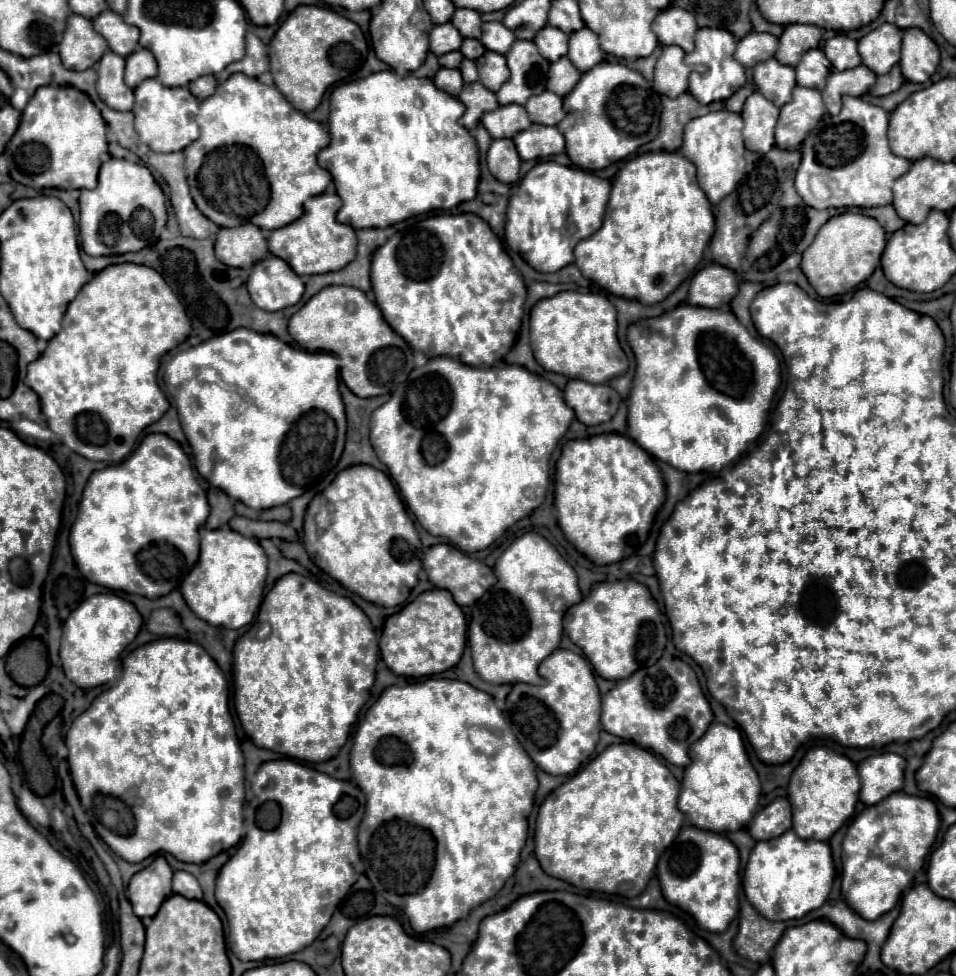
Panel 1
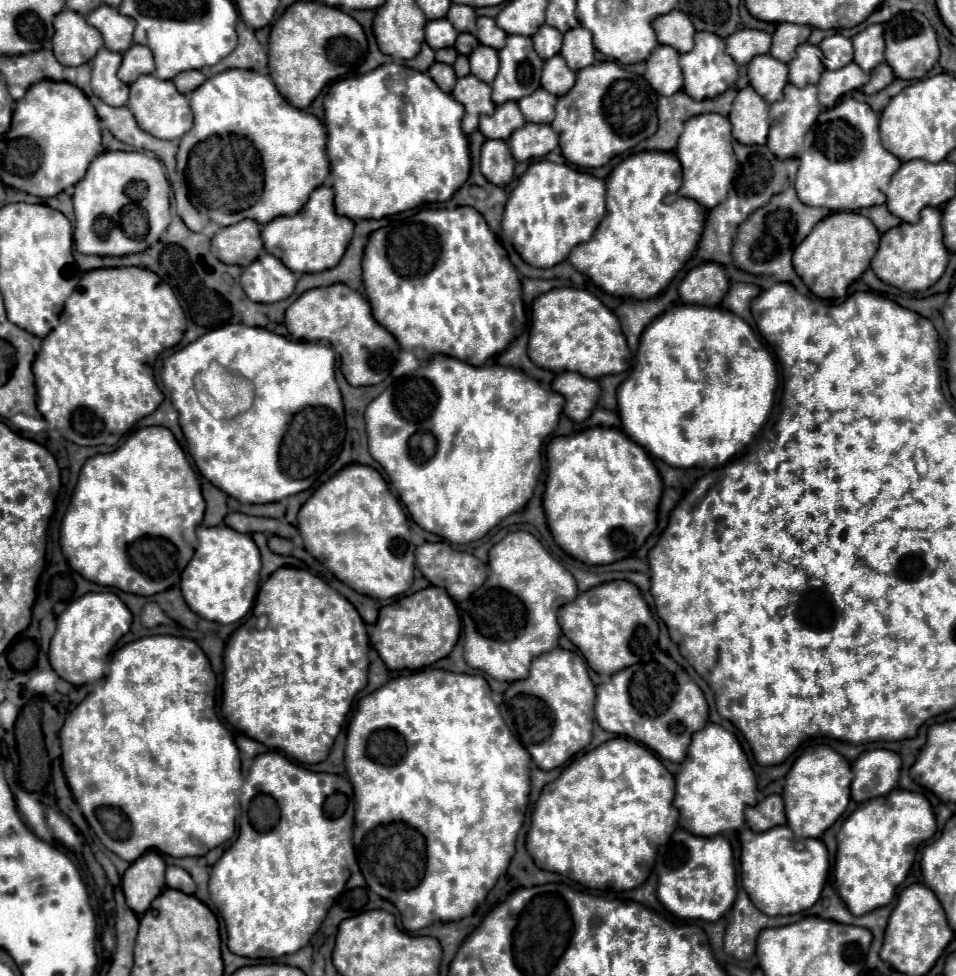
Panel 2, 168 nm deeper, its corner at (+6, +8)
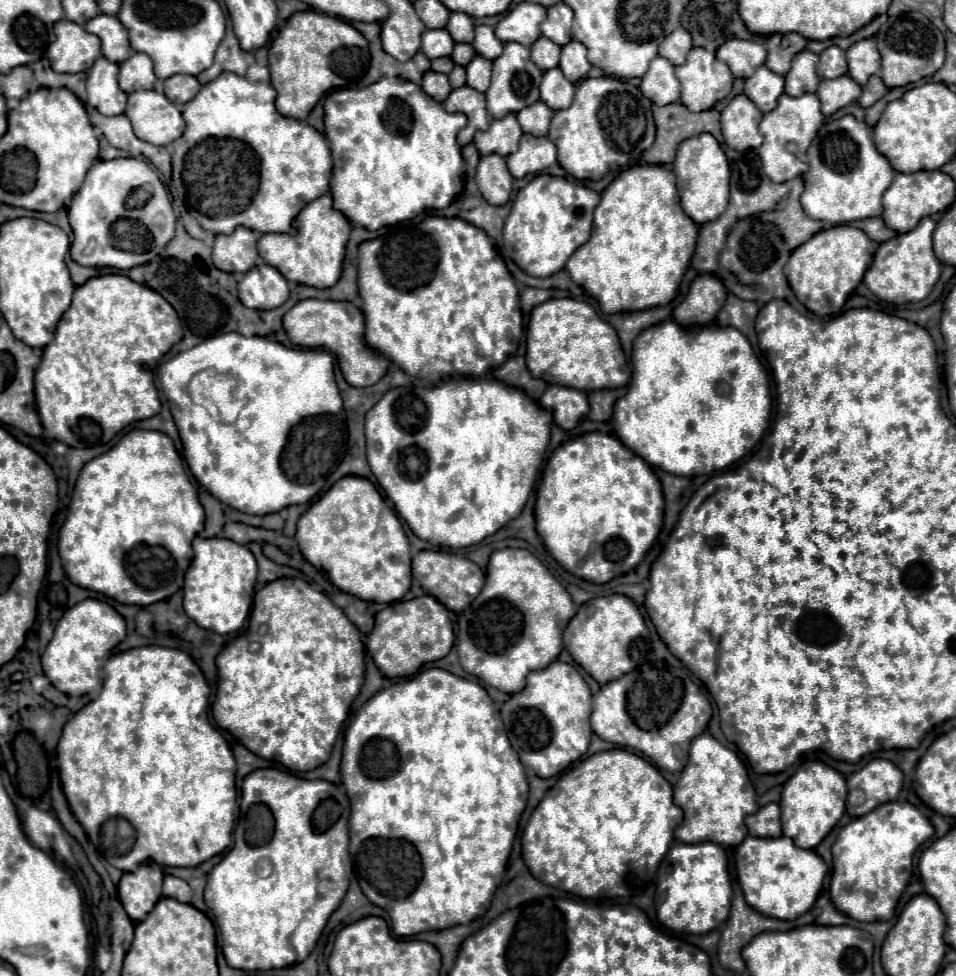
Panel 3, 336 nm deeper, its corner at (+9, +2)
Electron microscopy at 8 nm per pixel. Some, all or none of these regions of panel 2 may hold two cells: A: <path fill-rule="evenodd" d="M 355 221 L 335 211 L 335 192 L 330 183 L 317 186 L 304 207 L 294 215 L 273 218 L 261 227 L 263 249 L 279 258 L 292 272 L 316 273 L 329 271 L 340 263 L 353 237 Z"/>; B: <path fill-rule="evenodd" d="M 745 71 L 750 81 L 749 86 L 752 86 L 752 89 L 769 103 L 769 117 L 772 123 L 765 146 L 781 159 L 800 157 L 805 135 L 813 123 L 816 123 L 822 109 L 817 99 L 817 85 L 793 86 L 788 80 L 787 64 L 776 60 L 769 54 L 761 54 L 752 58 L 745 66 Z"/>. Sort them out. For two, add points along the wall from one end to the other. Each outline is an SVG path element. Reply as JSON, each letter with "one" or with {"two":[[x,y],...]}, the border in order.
{"A":"one","B":{"two":[[789,83],[783,88],[782,97],[769,105]]}}

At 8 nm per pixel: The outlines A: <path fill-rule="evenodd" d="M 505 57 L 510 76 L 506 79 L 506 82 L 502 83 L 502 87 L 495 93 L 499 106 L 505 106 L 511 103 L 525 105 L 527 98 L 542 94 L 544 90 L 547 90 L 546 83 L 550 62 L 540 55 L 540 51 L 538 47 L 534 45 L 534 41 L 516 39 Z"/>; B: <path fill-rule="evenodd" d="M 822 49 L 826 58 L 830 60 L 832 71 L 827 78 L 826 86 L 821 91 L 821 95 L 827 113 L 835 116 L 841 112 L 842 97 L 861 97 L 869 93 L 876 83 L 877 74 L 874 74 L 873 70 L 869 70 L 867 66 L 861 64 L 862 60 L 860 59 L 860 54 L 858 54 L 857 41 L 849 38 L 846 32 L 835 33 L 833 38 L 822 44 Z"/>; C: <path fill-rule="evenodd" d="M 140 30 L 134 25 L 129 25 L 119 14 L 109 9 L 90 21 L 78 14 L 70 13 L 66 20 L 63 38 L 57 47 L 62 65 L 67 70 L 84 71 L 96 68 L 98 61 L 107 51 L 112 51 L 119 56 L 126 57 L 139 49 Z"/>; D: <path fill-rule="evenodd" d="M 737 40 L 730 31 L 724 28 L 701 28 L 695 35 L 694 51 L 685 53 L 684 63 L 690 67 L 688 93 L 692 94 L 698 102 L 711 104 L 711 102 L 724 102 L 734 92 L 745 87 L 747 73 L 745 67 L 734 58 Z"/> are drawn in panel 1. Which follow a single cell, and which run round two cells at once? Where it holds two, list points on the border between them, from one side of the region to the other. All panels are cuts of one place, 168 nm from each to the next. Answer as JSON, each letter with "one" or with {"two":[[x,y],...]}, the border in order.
{"A":"one","B":{"two":[[861,64],[847,69],[832,70]]},"C":{"two":[[92,21],[92,26],[106,40],[109,50]]},"D":"one"}

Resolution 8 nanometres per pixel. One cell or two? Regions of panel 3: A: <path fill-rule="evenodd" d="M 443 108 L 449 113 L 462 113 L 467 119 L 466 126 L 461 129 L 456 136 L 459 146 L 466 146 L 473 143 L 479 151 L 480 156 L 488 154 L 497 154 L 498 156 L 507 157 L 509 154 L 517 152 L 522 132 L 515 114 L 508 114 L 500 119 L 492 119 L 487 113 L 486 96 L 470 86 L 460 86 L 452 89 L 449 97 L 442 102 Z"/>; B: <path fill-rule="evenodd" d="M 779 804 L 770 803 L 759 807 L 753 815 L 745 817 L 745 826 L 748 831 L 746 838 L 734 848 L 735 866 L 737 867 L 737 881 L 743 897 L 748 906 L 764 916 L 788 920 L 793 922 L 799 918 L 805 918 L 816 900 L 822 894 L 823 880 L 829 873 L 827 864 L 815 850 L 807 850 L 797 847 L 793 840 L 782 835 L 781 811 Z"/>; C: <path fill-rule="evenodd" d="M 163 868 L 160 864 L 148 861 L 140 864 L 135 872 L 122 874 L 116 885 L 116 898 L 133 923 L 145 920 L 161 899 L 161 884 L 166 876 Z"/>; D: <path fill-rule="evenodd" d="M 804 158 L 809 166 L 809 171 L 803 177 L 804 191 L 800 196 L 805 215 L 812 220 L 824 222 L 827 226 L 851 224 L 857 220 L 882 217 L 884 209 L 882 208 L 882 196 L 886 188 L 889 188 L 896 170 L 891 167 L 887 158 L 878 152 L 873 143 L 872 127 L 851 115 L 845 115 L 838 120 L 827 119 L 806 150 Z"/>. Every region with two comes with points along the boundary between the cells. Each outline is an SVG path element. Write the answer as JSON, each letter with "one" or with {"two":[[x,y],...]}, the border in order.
{"A":{"two":[[492,119],[487,128],[479,130],[473,136],[472,142]]},"B":{"two":[[781,834],[779,837],[767,838],[748,835]]},"C":"one","D":"one"}

